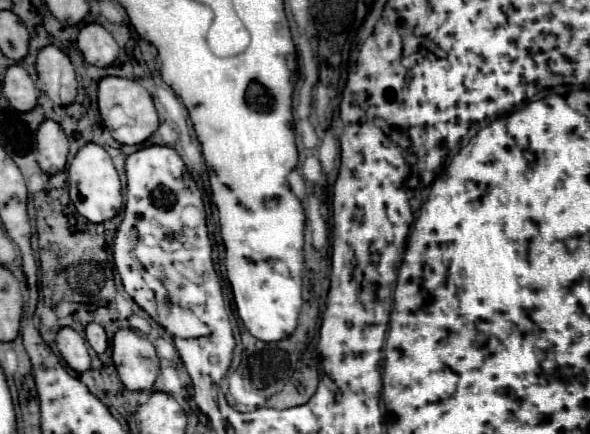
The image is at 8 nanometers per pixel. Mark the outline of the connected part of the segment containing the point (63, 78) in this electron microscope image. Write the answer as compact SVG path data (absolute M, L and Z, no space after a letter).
M46 46L36 58L36 72L46 96L56 106L68 106L76 98L76 74L68 56L56 48Z

